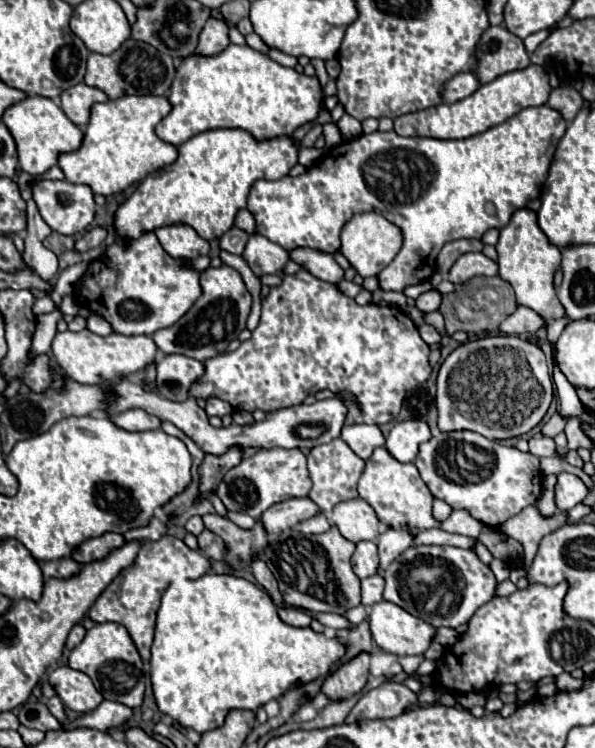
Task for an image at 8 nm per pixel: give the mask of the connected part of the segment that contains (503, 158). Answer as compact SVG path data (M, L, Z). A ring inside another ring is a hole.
M539 105L521 109L505 123L459 141L399 137L395 131L375 131L337 145L299 177L287 175L277 181L259 179L251 187L247 209L255 215L257 233L283 249L293 251L309 247L323 253L339 251L339 233L355 213L377 211L385 215L401 227L409 241L403 241L397 257L379 273L379 285L383 291L403 291L407 285L427 281L435 273L435 259L445 243L471 237L481 239L487 229L505 227L517 209L523 209L529 201L537 199L547 179L555 147L565 129L567 121L557 109Z

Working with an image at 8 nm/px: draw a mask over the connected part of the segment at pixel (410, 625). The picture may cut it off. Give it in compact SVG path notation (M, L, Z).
M389 601L371 607L369 625L377 647L395 655L423 655L435 637L433 625Z

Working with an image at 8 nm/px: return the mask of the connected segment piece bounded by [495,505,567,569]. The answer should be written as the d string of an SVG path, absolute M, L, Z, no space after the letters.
M533 505L533 507L523 509L519 515L507 519L505 523L497 525L495 529L499 533L507 535L507 537L517 539L523 545L523 549L525 549L525 569L529 569L531 561L533 561L533 557L535 557L535 553L539 549L539 541L547 533L551 533L551 531L559 529L561 525L565 525L565 521L567 521L565 513L557 513L557 515L549 517L549 519L545 519L545 517L539 515L537 507Z

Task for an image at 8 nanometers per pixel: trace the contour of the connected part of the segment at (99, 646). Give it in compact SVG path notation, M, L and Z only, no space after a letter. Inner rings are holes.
M97 623L93 629L89 629L85 639L71 651L69 667L89 675L97 691L103 695L103 699L119 701L127 707L139 707L143 703L145 693L143 661L129 633L119 623Z

